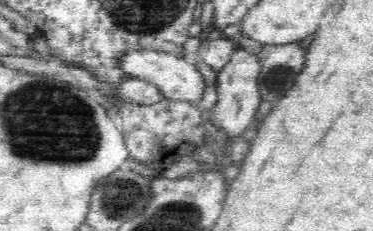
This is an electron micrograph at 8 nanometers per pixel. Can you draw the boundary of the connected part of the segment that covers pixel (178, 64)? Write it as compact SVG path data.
M129 52L121 60L121 69L127 73L128 78L137 77L147 80L159 87L162 96L173 100L188 100L196 103L201 102L205 92L206 82L203 75L197 71L195 64L185 61L183 56L176 57L173 53L167 52Z

